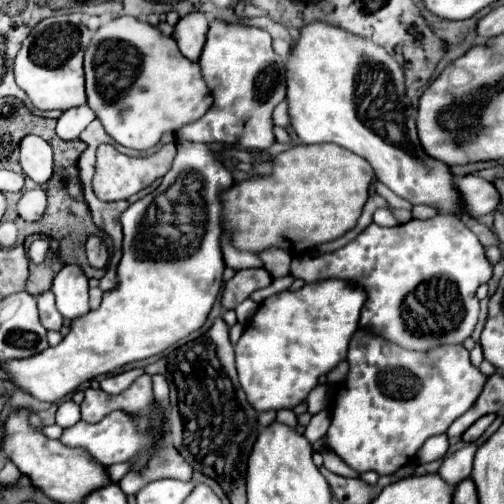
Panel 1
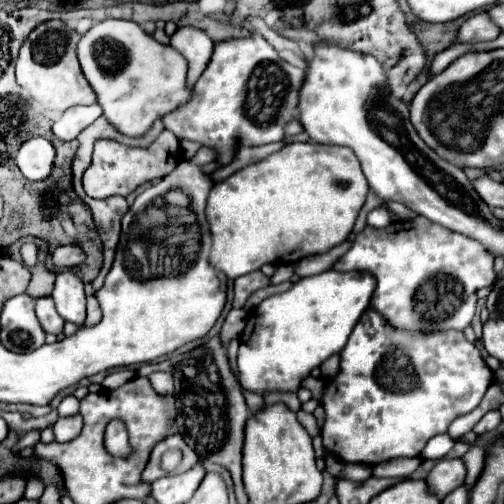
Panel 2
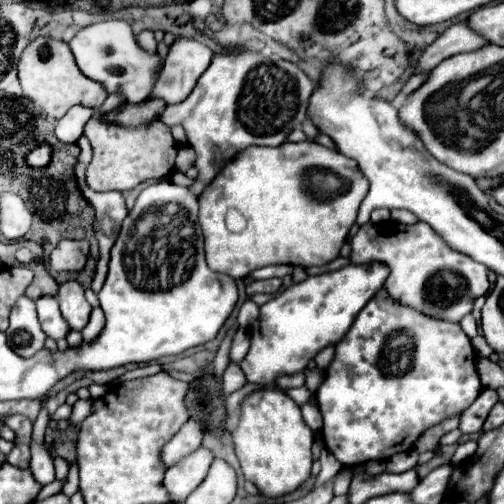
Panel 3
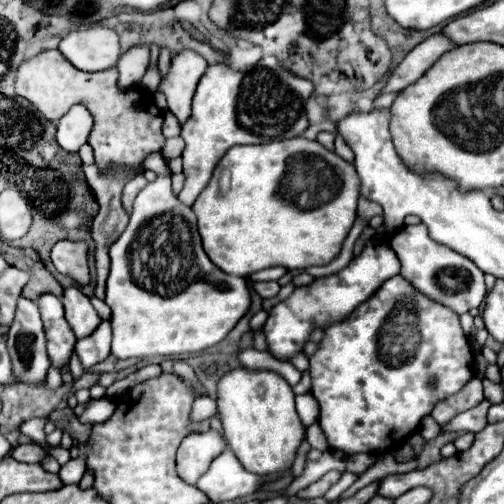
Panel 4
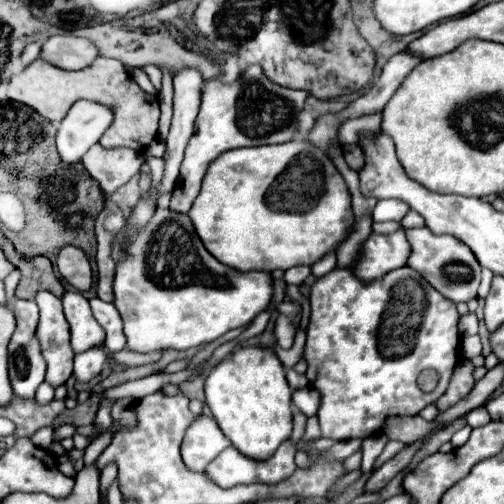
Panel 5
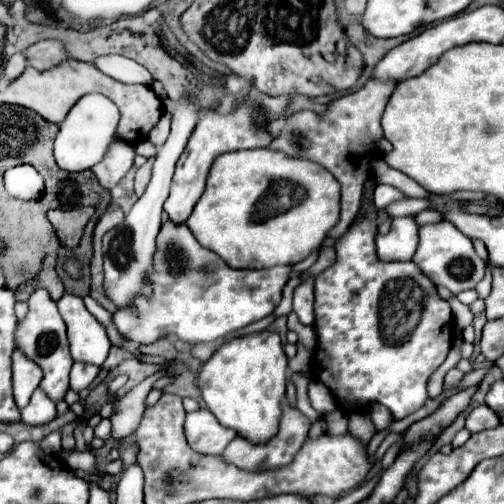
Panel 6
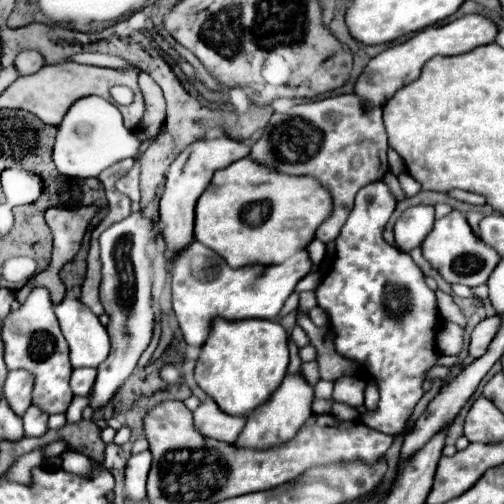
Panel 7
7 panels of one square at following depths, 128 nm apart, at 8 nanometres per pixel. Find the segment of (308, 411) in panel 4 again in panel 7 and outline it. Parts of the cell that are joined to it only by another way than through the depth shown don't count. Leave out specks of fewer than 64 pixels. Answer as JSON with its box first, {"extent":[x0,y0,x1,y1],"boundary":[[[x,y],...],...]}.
{"extent":[314,380,332,400],"boundary":[[[320,380],[320,382],[314,386],[314,396],[316,396],[316,398],[322,398],[322,400],[332,400],[332,382]]]}

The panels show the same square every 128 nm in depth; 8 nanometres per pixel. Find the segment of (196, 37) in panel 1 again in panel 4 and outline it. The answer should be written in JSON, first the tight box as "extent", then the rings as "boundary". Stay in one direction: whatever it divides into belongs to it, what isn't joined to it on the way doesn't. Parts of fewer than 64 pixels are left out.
{"extent":[156,50,208,124],"boundary":[[[182,50],[172,56],[168,74],[160,80],[156,88],[166,96],[168,110],[178,118],[180,124],[184,124],[184,120],[190,114],[194,90],[198,86],[198,80],[206,72],[206,68],[208,62],[202,54],[194,50]]]}

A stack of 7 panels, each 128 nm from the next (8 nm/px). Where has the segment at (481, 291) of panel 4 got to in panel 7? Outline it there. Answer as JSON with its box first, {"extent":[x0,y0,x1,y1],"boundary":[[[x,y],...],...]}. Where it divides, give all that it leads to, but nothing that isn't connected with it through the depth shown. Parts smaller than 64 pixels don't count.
{"extent":[420,210,500,288],"boundary":[[[452,210],[442,220],[436,220],[432,232],[424,238],[420,248],[422,248],[424,258],[430,262],[430,266],[434,270],[438,270],[440,276],[446,282],[466,284],[466,286],[472,286],[472,288],[480,286],[480,284],[486,284],[488,276],[492,274],[496,264],[500,262],[500,258],[496,256],[496,250],[488,248],[488,244],[484,244],[482,240],[478,240],[472,234],[472,228],[468,226],[466,216],[458,210]]]}

